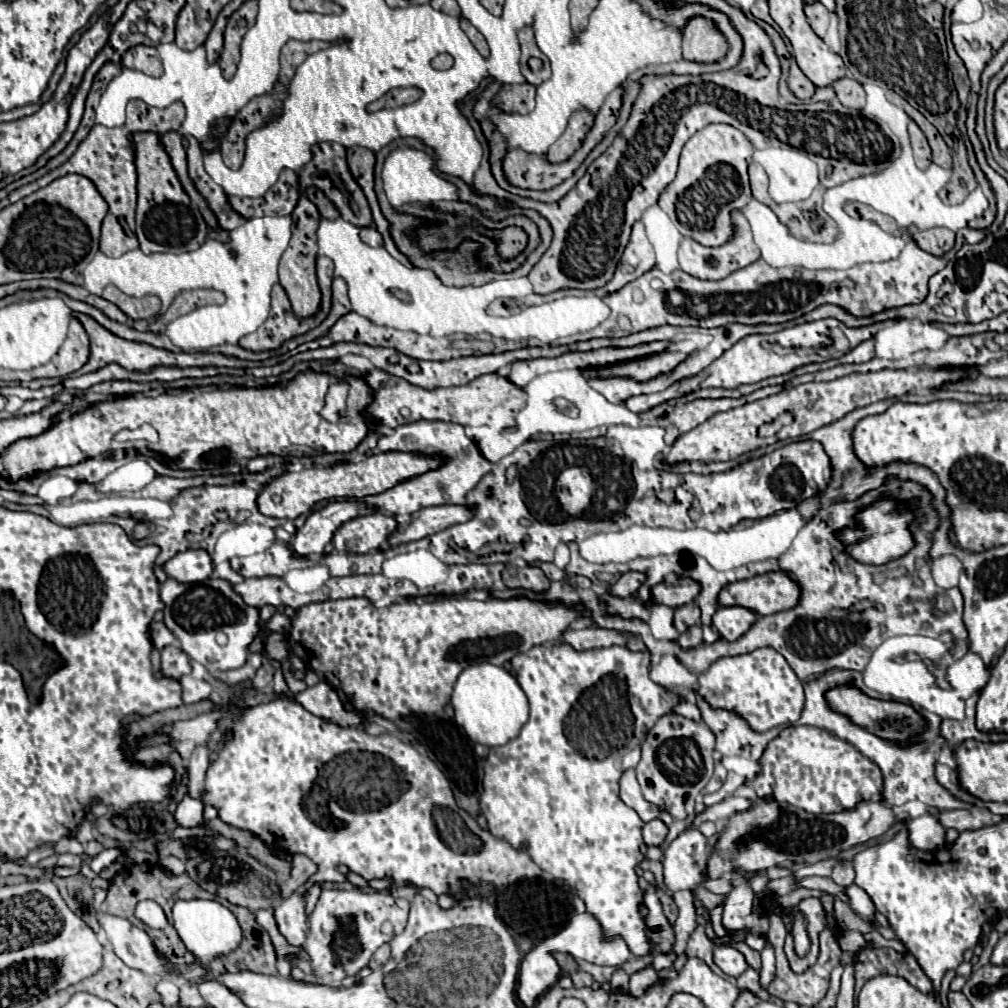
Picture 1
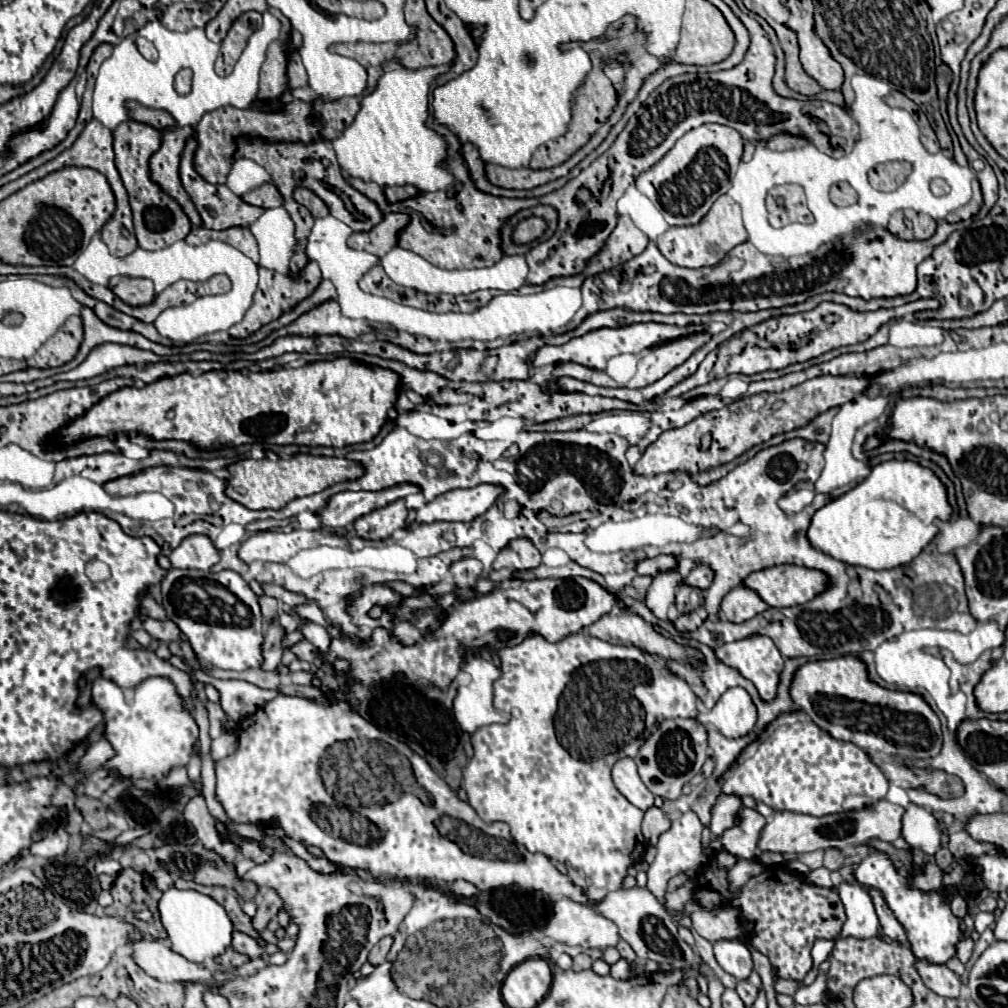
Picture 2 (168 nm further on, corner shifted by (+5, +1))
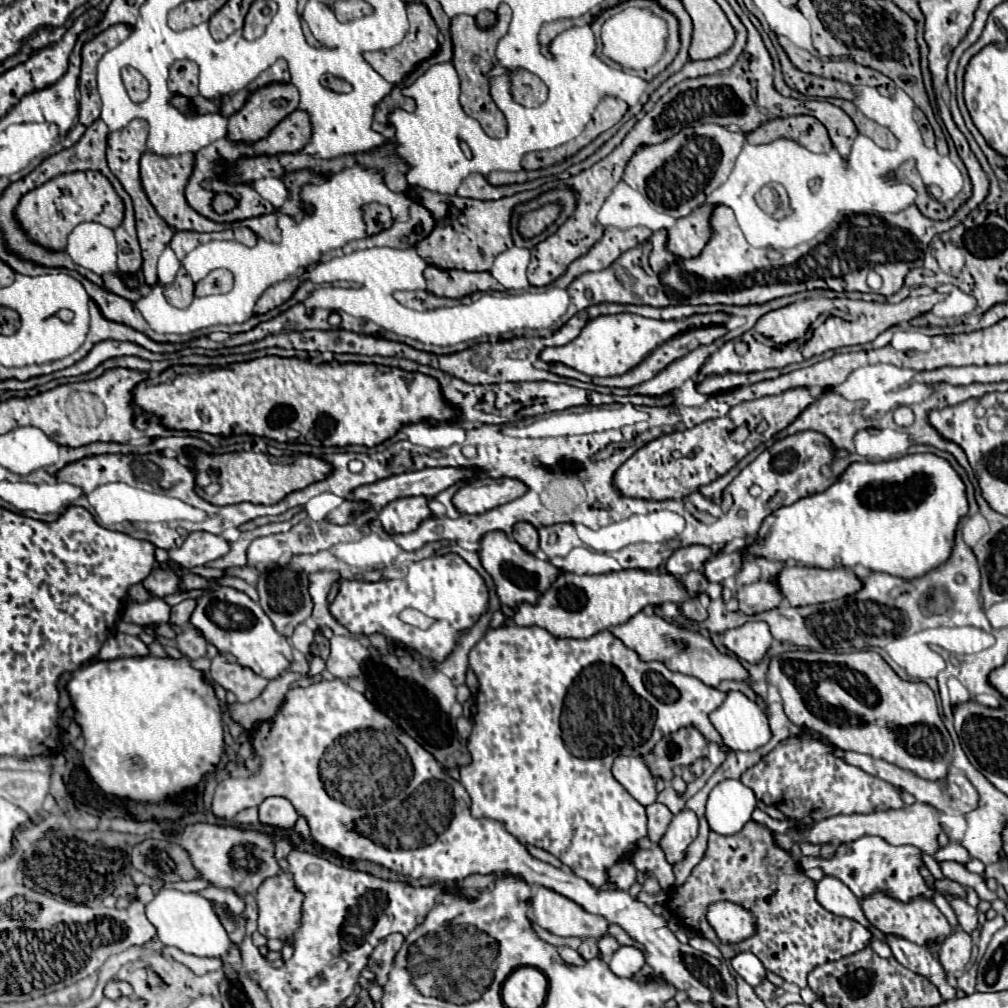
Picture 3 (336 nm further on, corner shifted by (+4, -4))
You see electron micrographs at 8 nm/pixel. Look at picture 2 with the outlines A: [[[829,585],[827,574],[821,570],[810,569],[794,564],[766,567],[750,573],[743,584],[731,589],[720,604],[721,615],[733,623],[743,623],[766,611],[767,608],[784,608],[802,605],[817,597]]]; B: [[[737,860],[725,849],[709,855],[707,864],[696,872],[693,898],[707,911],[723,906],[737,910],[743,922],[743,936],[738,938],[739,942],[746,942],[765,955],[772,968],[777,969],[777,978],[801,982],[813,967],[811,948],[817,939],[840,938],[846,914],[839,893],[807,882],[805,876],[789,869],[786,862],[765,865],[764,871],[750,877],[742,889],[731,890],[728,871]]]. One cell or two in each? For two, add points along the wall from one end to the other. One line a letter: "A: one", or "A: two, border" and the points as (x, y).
A: two, border (743, 584), (752, 588), (770, 607)
B: one

